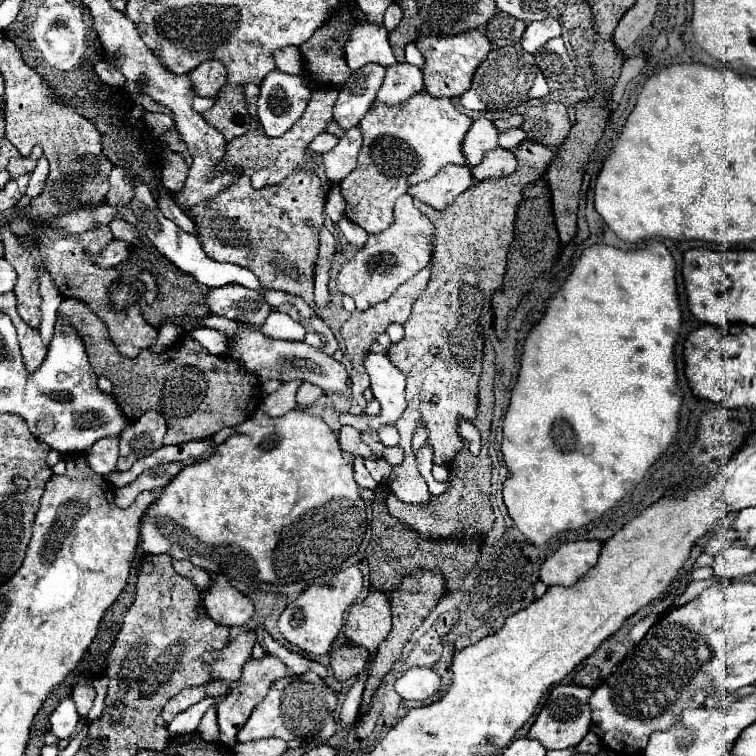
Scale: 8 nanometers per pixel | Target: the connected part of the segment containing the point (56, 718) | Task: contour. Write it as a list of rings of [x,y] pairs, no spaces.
[[[72,697],[62,699],[56,709],[50,715],[50,731],[58,737],[58,739],[68,739],[76,725],[78,725],[78,713],[76,713],[76,705],[72,701]]]

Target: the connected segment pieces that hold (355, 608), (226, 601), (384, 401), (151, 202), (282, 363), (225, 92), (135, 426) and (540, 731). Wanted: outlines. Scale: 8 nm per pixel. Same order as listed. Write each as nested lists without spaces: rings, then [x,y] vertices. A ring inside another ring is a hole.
[[[370,591],[362,603],[352,605],[344,633],[352,643],[364,645],[370,653],[374,653],[390,633],[390,627],[392,615],[388,597],[382,591]]]
[[[218,573],[212,575],[212,583],[202,593],[206,613],[220,625],[234,627],[244,625],[254,611],[252,601],[230,585],[230,581]]]
[[[368,353],[364,357],[364,369],[370,377],[370,389],[374,393],[374,399],[380,403],[382,411],[378,416],[362,415],[354,417],[350,413],[340,417],[342,425],[352,425],[360,433],[364,429],[377,431],[382,425],[394,425],[398,417],[406,409],[404,399],[404,373],[396,369],[384,353]]]
[[[130,175],[130,181],[132,181],[134,191],[136,191],[136,193],[134,193],[134,199],[130,201],[132,211],[136,213],[136,219],[140,221],[142,231],[146,233],[146,237],[150,239],[150,243],[156,247],[156,251],[158,251],[162,257],[166,257],[166,259],[172,261],[182,273],[192,275],[198,283],[202,283],[202,285],[206,285],[206,287],[210,287],[210,289],[214,289],[214,287],[224,287],[224,285],[230,285],[230,283],[238,283],[238,285],[242,285],[242,287],[256,289],[256,291],[264,293],[264,291],[260,289],[260,283],[256,281],[256,275],[254,275],[252,271],[248,271],[248,269],[244,269],[244,267],[238,267],[238,265],[232,265],[232,263],[218,263],[218,261],[210,259],[210,257],[202,251],[202,247],[200,247],[200,243],[198,243],[198,239],[196,239],[194,235],[182,231],[180,227],[176,227],[172,221],[168,221],[168,219],[160,213],[160,209],[158,209],[158,205],[156,205],[156,199],[152,197],[150,189],[148,189],[144,183],[136,181],[132,175]]]
[[[238,327],[234,331],[234,337],[228,339],[228,347],[224,351],[224,357],[240,361],[244,369],[252,375],[256,375],[260,381],[278,379],[278,381],[292,381],[302,379],[308,383],[314,383],[322,387],[324,391],[342,393],[348,389],[348,375],[342,363],[334,361],[330,355],[326,355],[320,349],[314,349],[306,345],[304,341],[282,341],[266,337],[264,333],[250,329],[250,327]]]
[[[224,85],[216,93],[216,103],[202,113],[208,125],[218,129],[226,143],[234,137],[240,137],[250,127],[250,115],[246,109],[246,99],[242,93],[242,85]]]
[[[148,411],[136,423],[130,423],[120,433],[120,457],[116,471],[128,471],[136,459],[146,457],[154,449],[160,449],[164,433],[164,417],[156,411]]]
[[[558,685],[548,695],[548,701],[544,703],[542,711],[538,713],[536,721],[532,723],[528,737],[538,739],[546,749],[568,749],[578,745],[590,727],[590,709],[588,699],[592,691],[588,687],[580,685]]]

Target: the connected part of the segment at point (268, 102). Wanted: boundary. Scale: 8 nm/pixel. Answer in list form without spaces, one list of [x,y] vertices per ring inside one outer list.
[[[270,71],[260,83],[258,117],[266,135],[284,135],[302,117],[310,89],[302,85],[300,77]]]

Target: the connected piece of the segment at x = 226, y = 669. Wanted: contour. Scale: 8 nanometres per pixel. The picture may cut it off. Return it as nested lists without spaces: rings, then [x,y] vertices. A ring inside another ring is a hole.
[[[254,631],[240,633],[236,639],[232,639],[224,649],[204,653],[202,659],[206,665],[210,665],[210,681],[222,681],[230,683],[236,681],[242,673],[244,661],[252,657],[252,645],[256,641]]]

